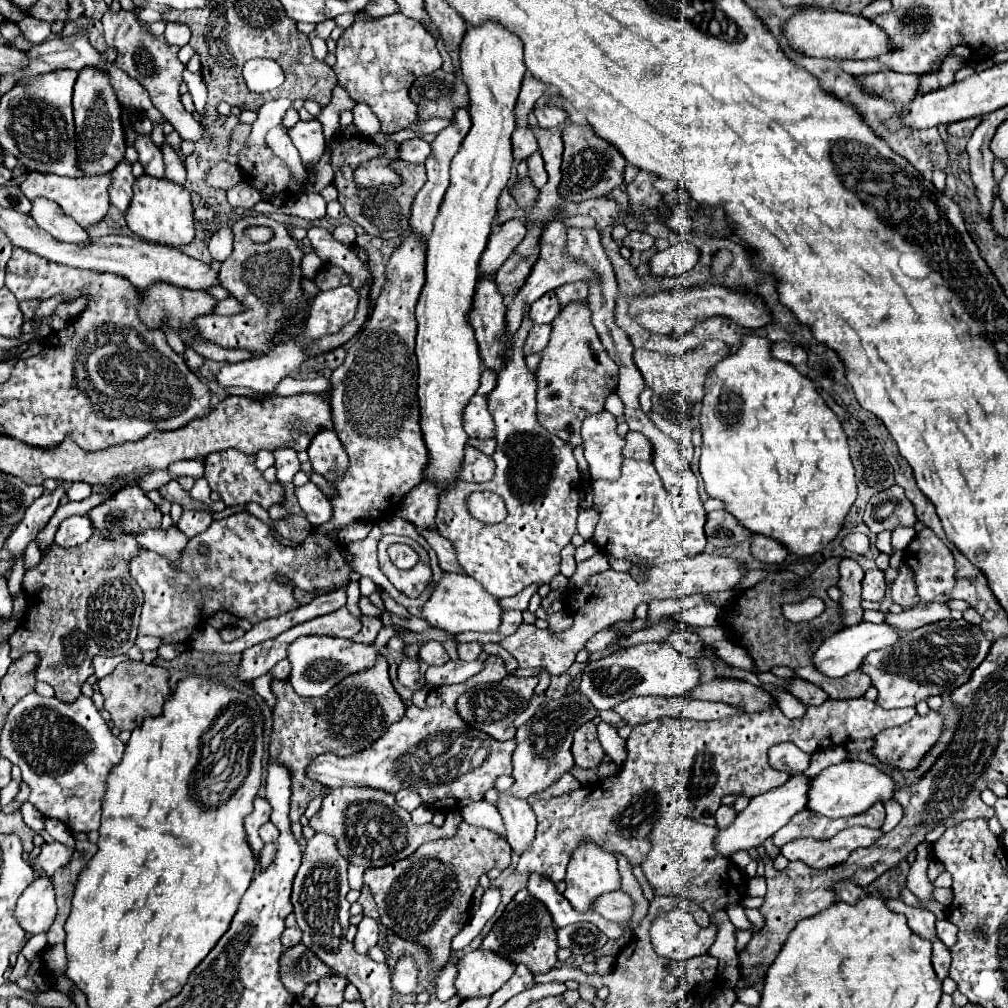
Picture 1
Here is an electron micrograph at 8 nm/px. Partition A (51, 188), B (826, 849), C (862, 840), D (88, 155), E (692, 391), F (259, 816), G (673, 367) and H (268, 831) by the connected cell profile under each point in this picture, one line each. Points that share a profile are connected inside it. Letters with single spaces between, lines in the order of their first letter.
A
B C
D
E G
F
H

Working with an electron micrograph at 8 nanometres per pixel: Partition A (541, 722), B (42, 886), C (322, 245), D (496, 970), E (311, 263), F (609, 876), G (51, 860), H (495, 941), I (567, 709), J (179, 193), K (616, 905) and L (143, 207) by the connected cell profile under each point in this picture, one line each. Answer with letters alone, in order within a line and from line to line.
A I
B
C
D
E
F
G
H
J L
K

